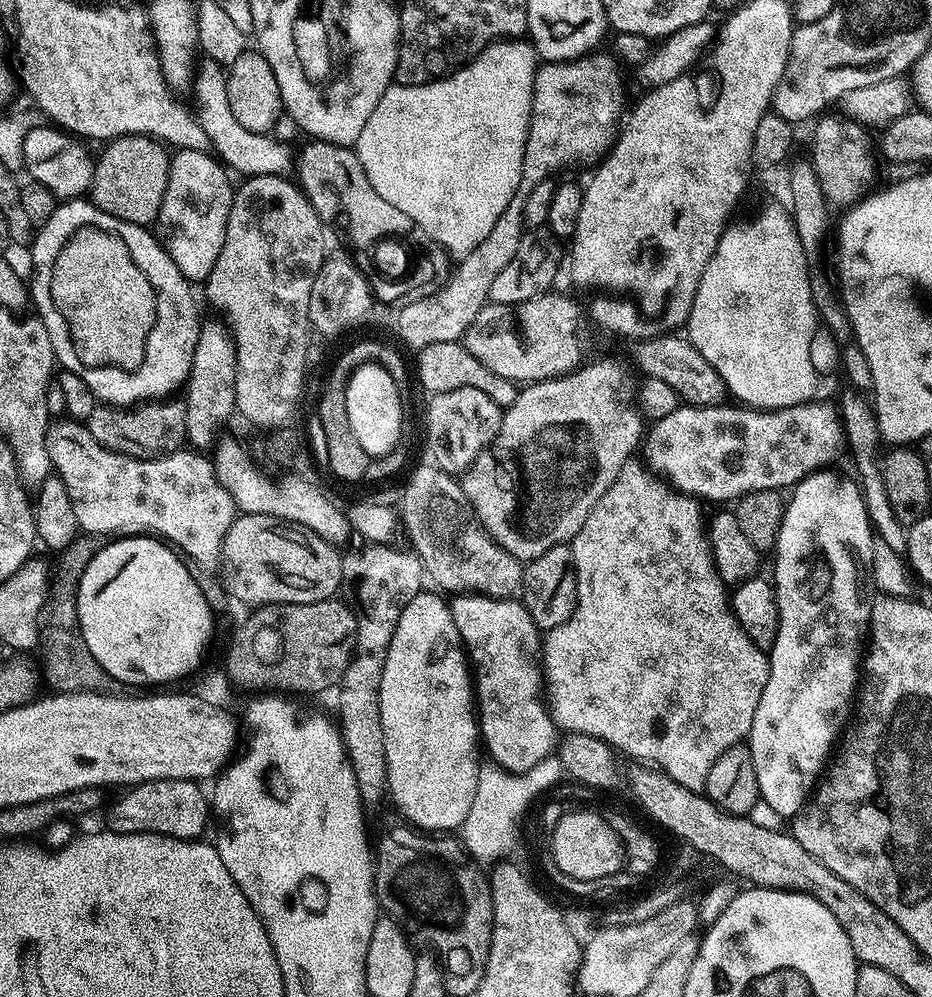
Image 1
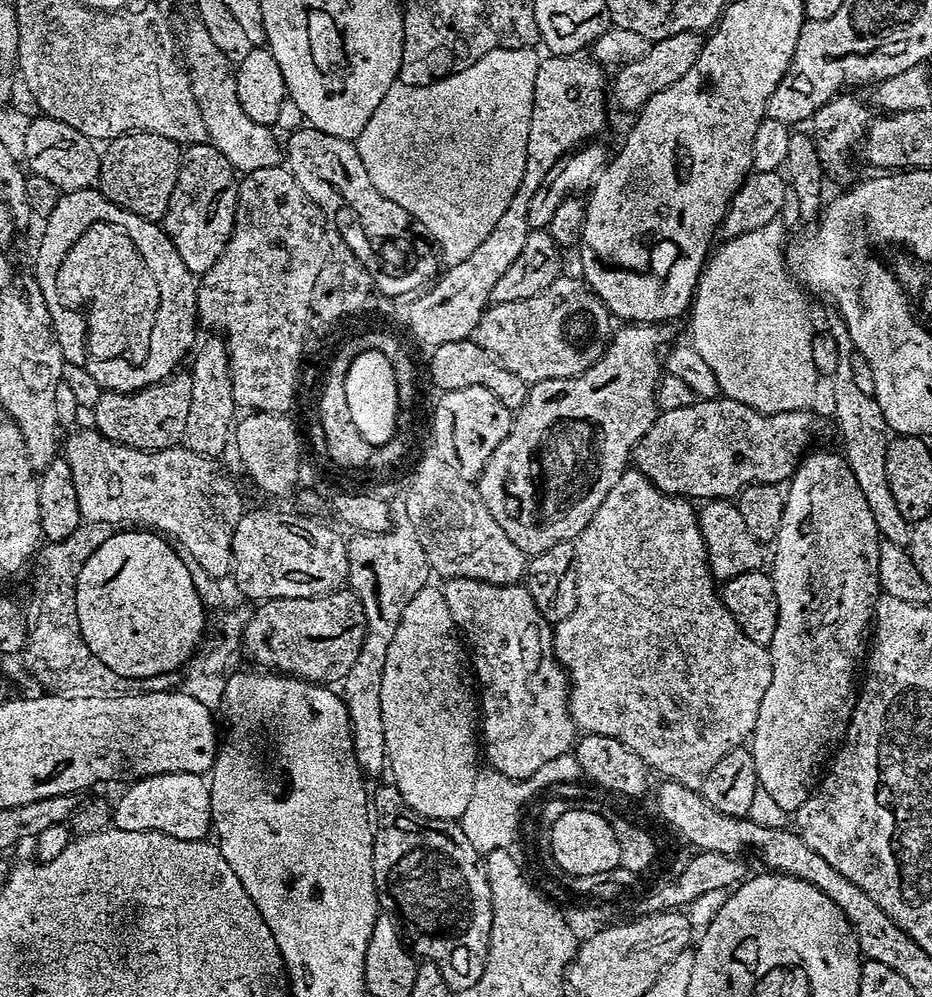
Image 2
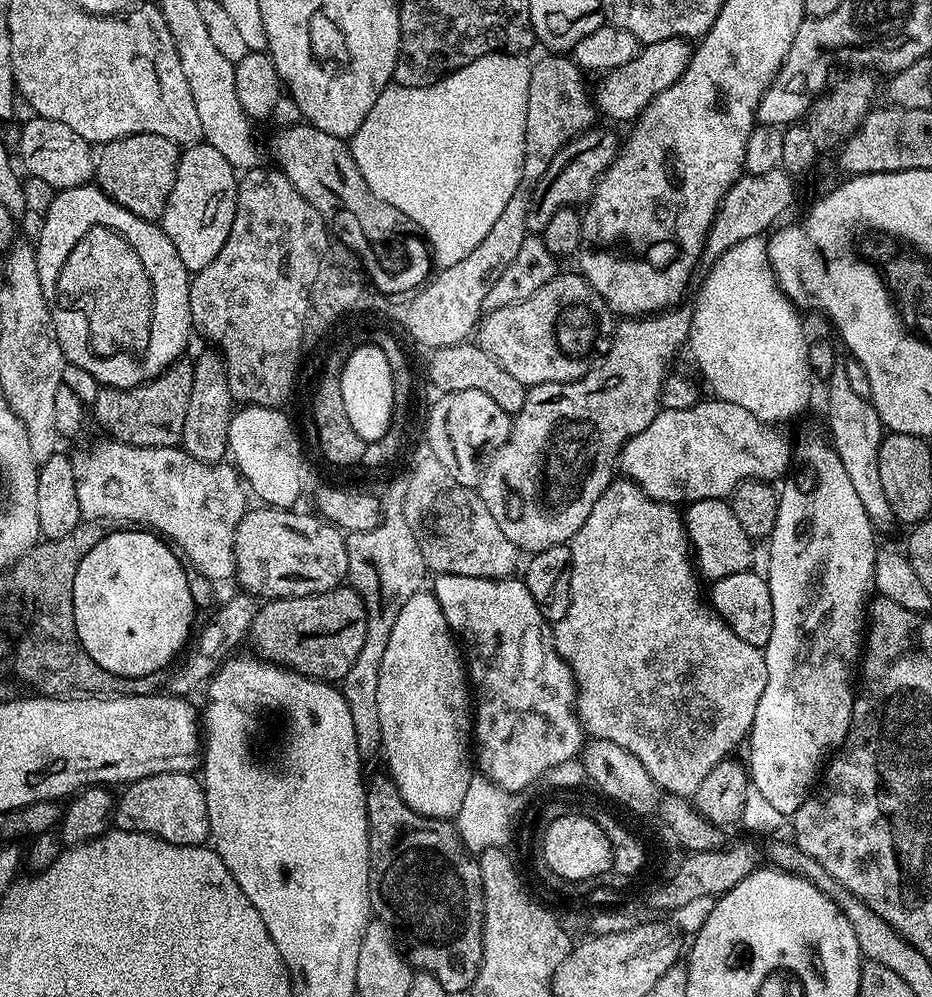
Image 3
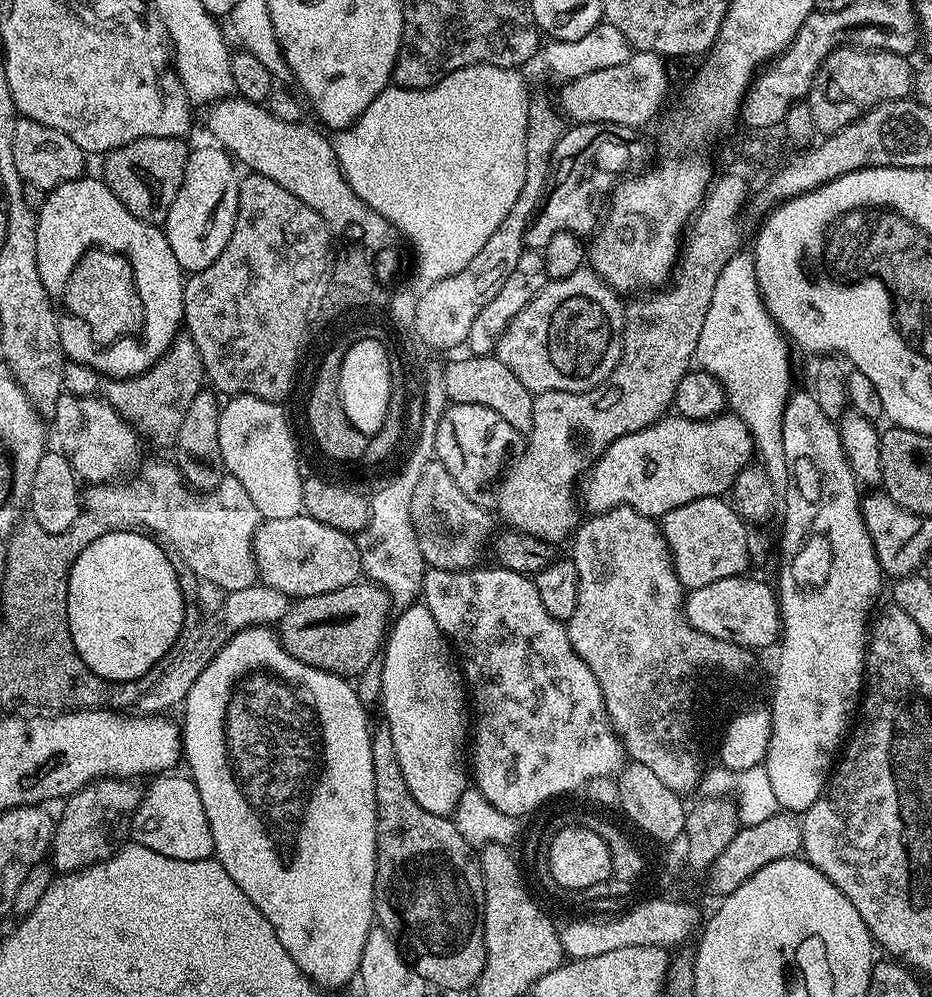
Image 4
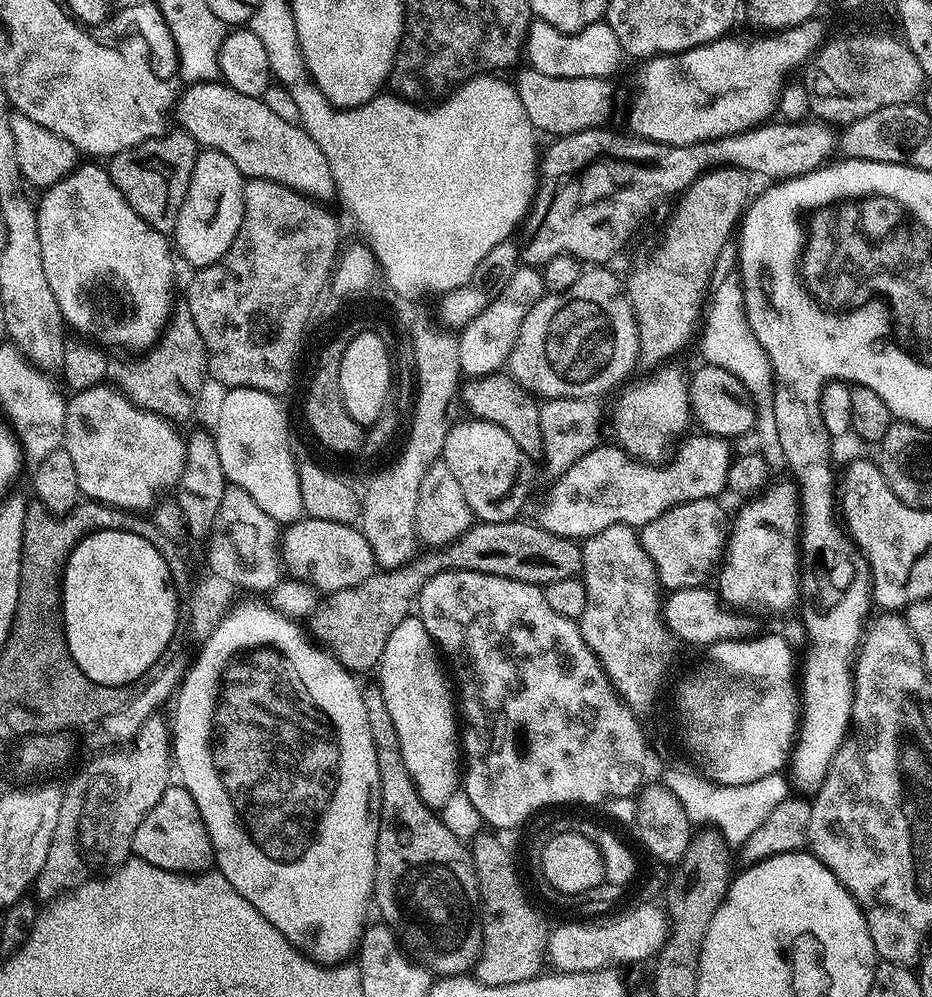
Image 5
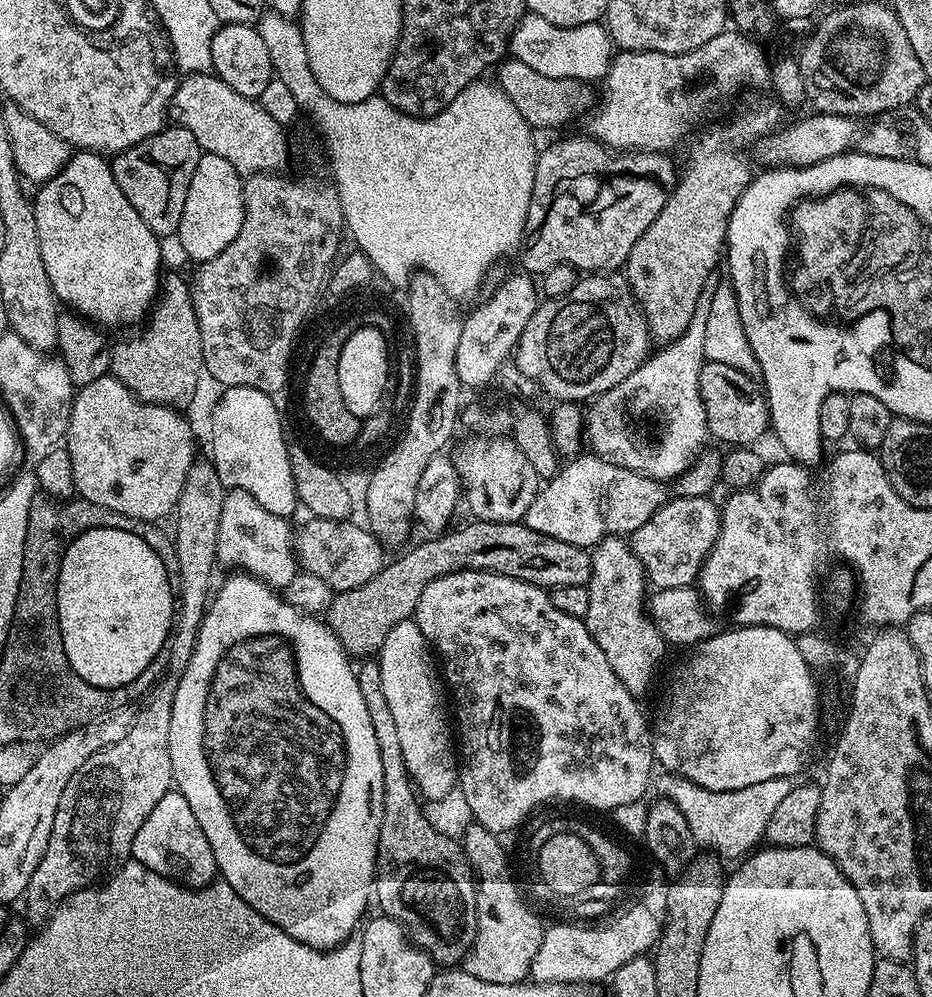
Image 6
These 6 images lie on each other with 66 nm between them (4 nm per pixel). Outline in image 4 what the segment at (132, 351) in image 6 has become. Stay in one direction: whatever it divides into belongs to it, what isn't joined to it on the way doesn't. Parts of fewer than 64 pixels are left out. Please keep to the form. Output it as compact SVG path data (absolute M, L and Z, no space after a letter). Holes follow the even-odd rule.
M180 334L158 363L137 376L109 379L103 385L102 396L143 439L145 436L156 444L172 446L178 430L182 430L182 418L186 418L186 410L190 410L190 402L201 392L205 380L204 363L194 342L187 334Z

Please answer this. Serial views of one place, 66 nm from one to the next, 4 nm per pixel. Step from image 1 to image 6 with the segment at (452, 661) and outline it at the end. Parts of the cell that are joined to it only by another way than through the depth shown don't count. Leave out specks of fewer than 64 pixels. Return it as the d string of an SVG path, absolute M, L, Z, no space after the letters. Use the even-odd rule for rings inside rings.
M415 619L398 622L398 626L386 634L378 659L382 670L382 691L386 693L386 702L398 726L398 739L402 758L406 758L408 775L425 801L444 798L458 784L458 748L454 743L446 688L434 663L434 653Z

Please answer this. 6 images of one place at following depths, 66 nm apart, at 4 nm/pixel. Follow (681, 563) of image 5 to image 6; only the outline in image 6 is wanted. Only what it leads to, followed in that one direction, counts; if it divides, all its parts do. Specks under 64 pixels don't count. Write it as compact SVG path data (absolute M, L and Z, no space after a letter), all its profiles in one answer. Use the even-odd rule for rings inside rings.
M681 496L669 499L636 532L631 533L632 552L644 564L653 589L686 588L700 579L700 571L720 533L718 504L708 496Z

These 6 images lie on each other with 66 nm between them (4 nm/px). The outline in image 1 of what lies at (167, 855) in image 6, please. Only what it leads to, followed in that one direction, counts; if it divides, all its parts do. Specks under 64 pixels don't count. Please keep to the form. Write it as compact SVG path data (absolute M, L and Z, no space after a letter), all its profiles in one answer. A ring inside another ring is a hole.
M148 780L145 784L133 784L116 801L109 803L106 808L106 828L110 832L121 832L122 834L158 834L169 836L179 840L194 840L203 837L204 827L208 824L210 817L210 804L206 799L199 783L194 780Z

